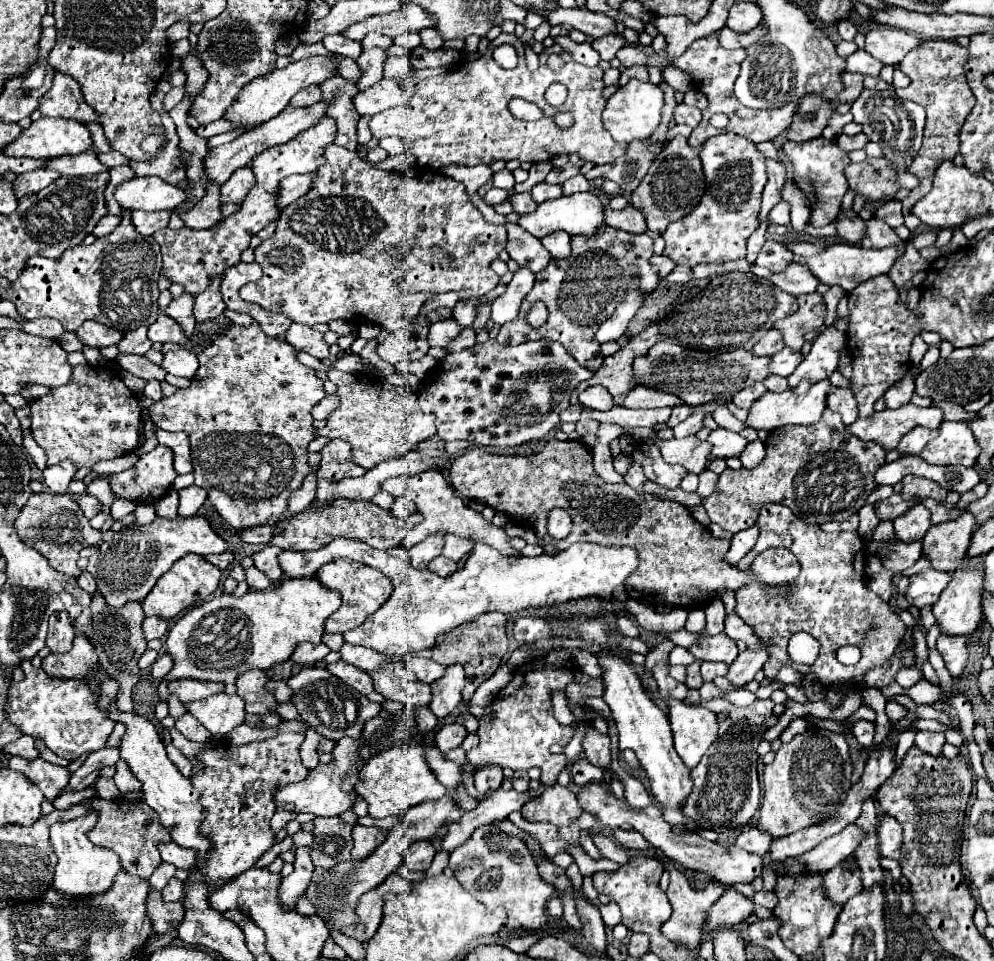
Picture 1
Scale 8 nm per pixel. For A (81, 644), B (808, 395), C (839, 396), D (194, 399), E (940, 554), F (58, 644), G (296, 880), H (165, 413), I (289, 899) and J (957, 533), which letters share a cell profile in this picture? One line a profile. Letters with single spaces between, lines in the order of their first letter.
A
B
C
D H
E J
F
G I

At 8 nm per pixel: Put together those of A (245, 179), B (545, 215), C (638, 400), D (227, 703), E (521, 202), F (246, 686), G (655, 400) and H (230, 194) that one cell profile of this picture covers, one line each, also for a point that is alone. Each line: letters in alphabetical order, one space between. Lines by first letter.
A H
B
C G
D
E
F

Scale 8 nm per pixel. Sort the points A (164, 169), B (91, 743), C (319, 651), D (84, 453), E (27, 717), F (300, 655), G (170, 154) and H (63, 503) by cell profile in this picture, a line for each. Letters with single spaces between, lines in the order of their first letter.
A G
B E
C F
D
H

